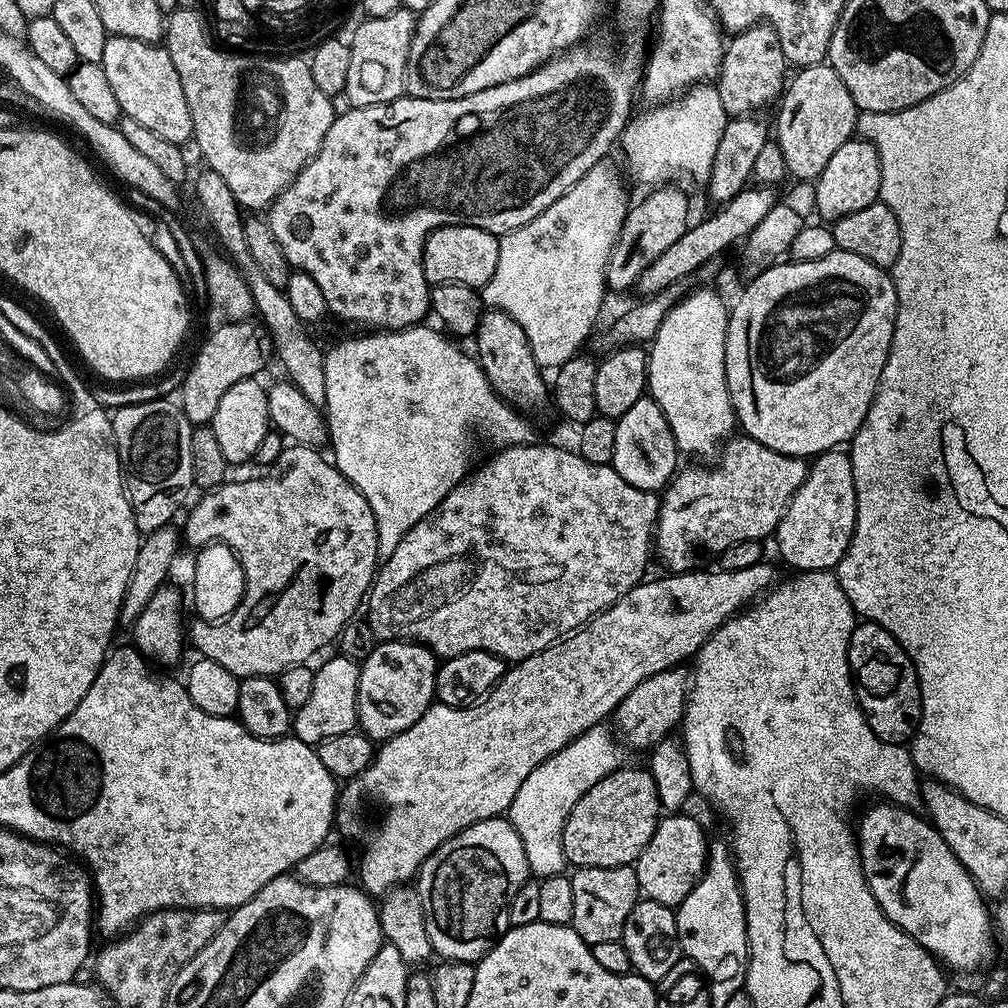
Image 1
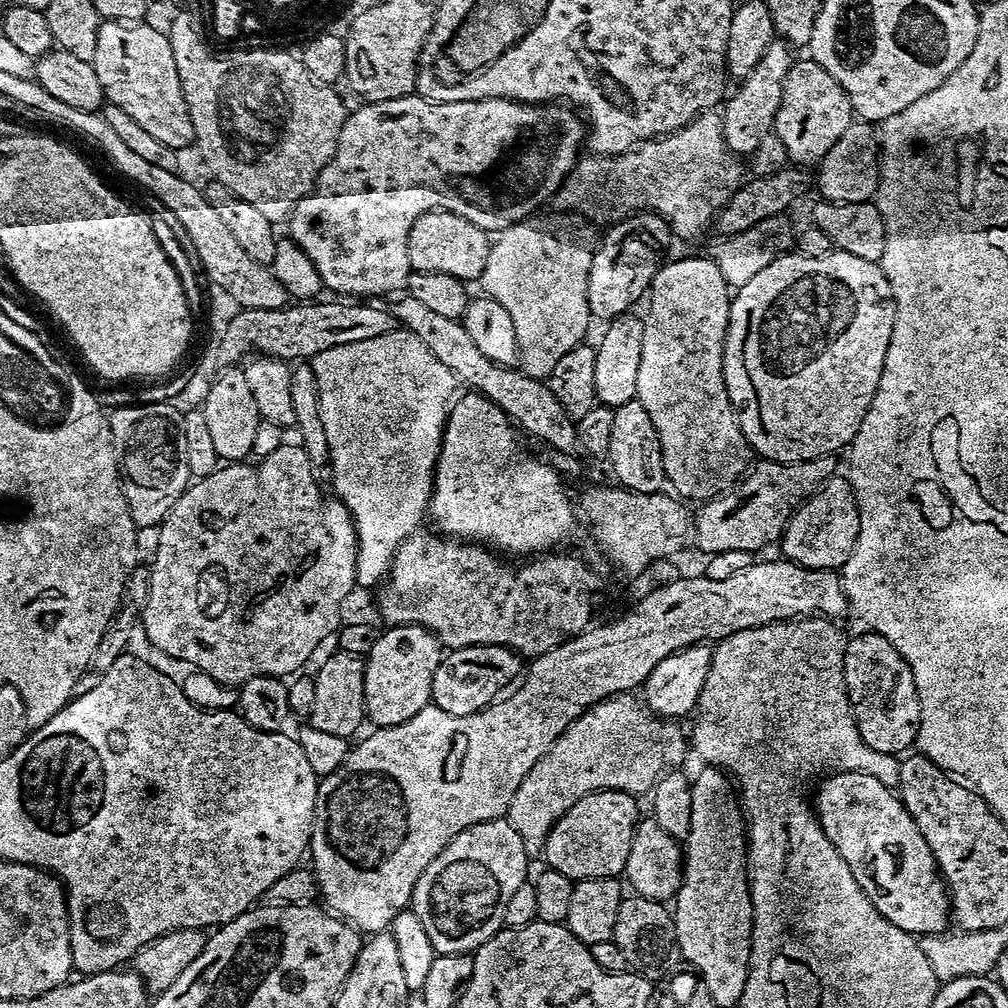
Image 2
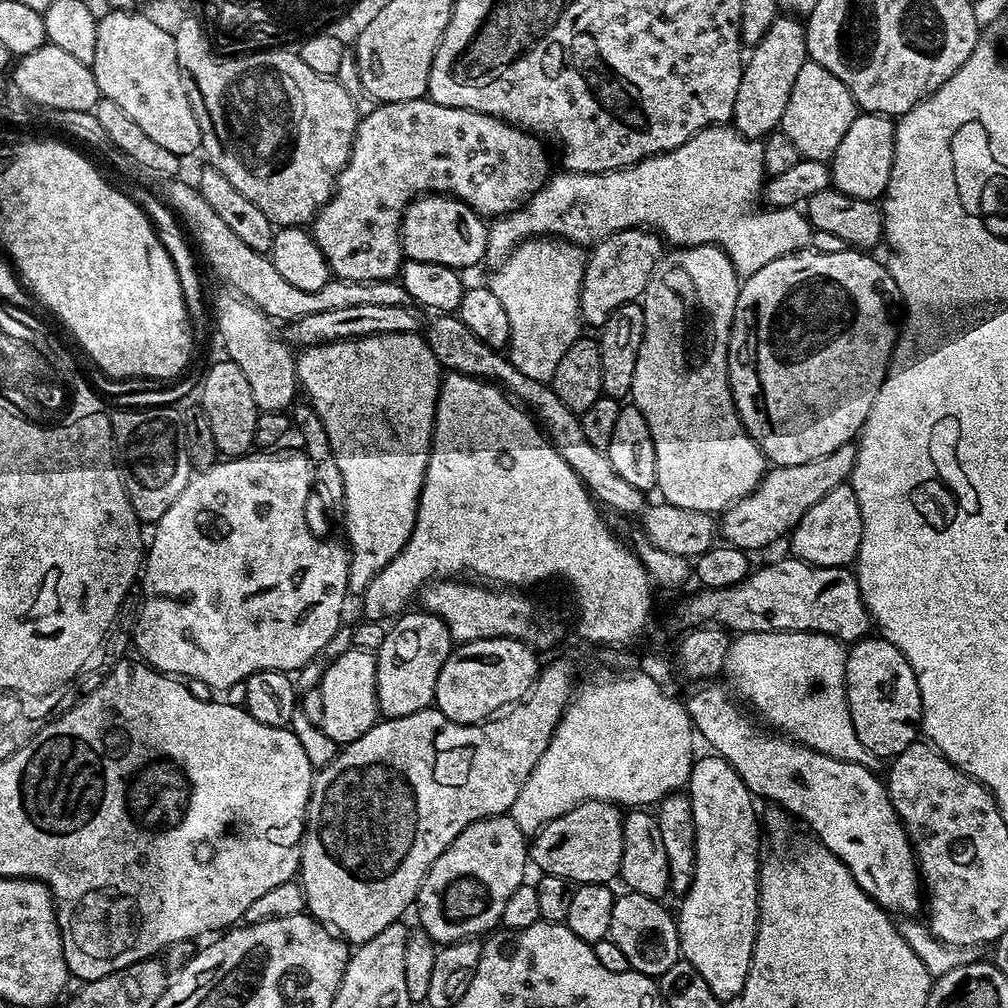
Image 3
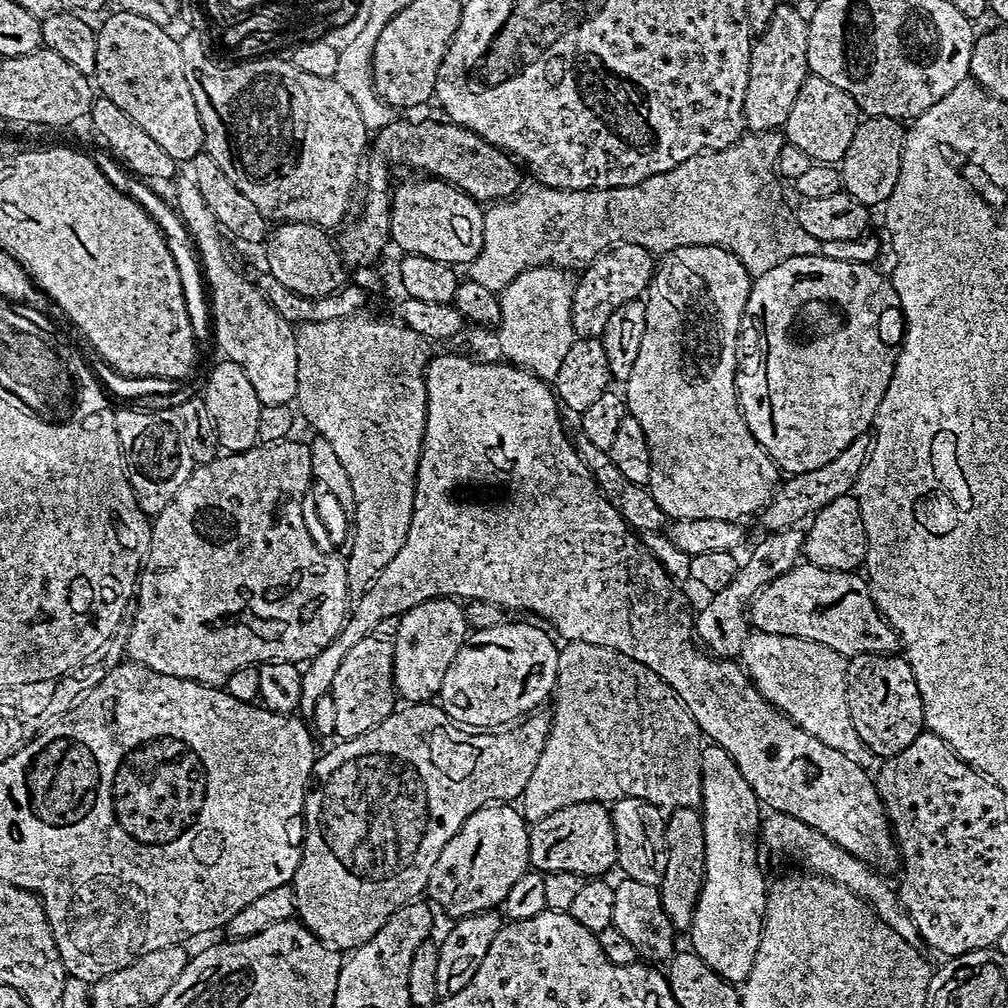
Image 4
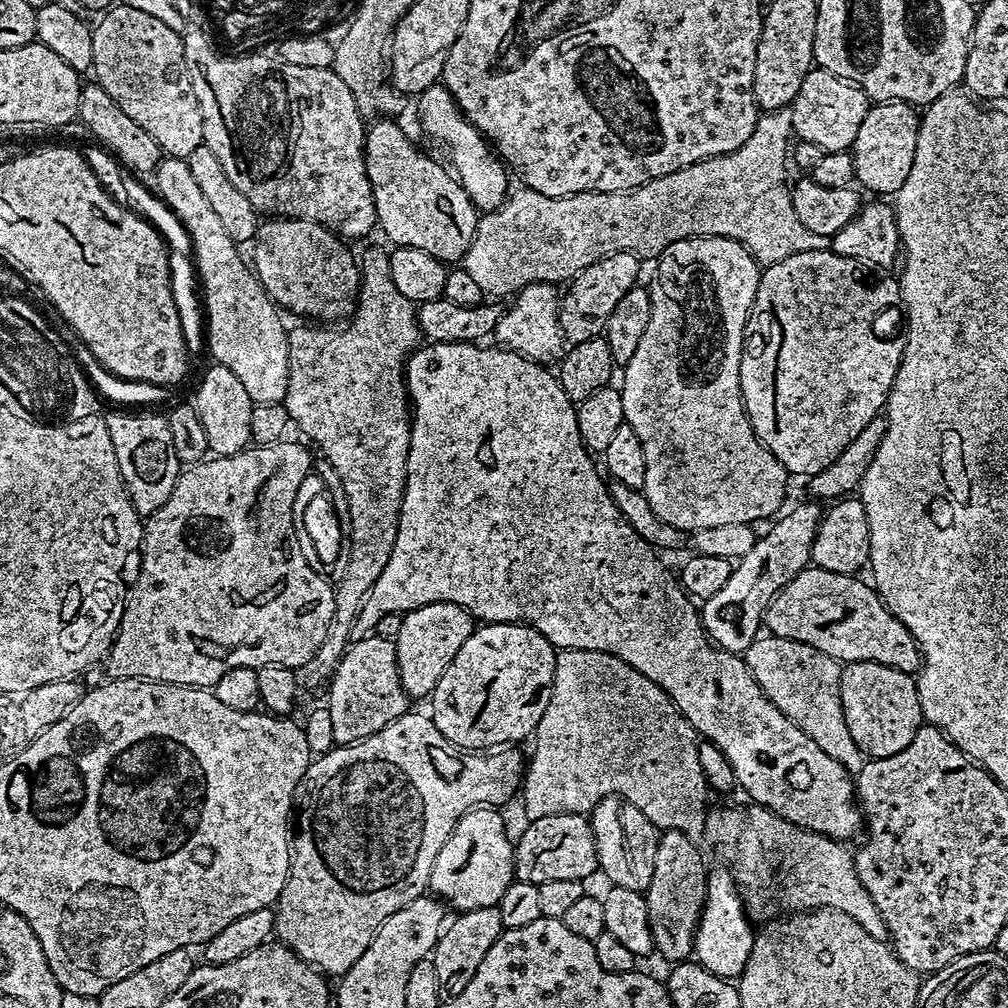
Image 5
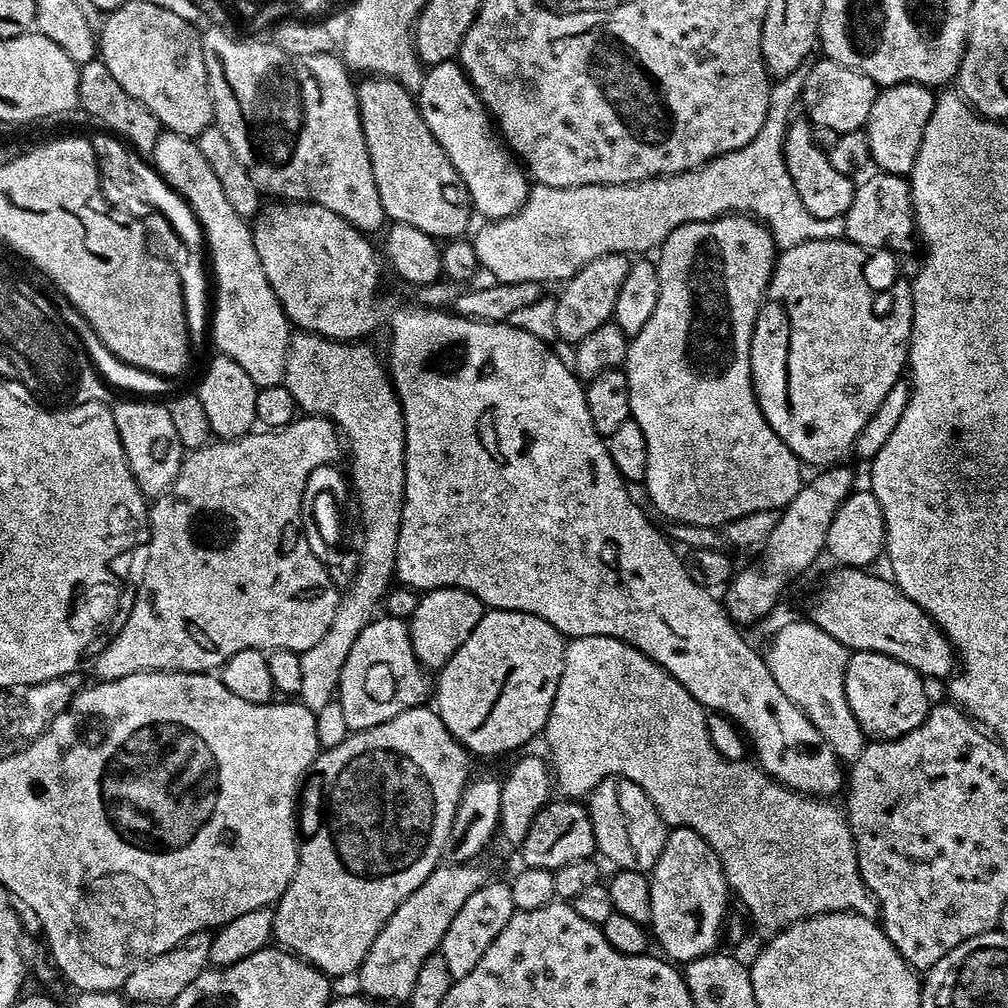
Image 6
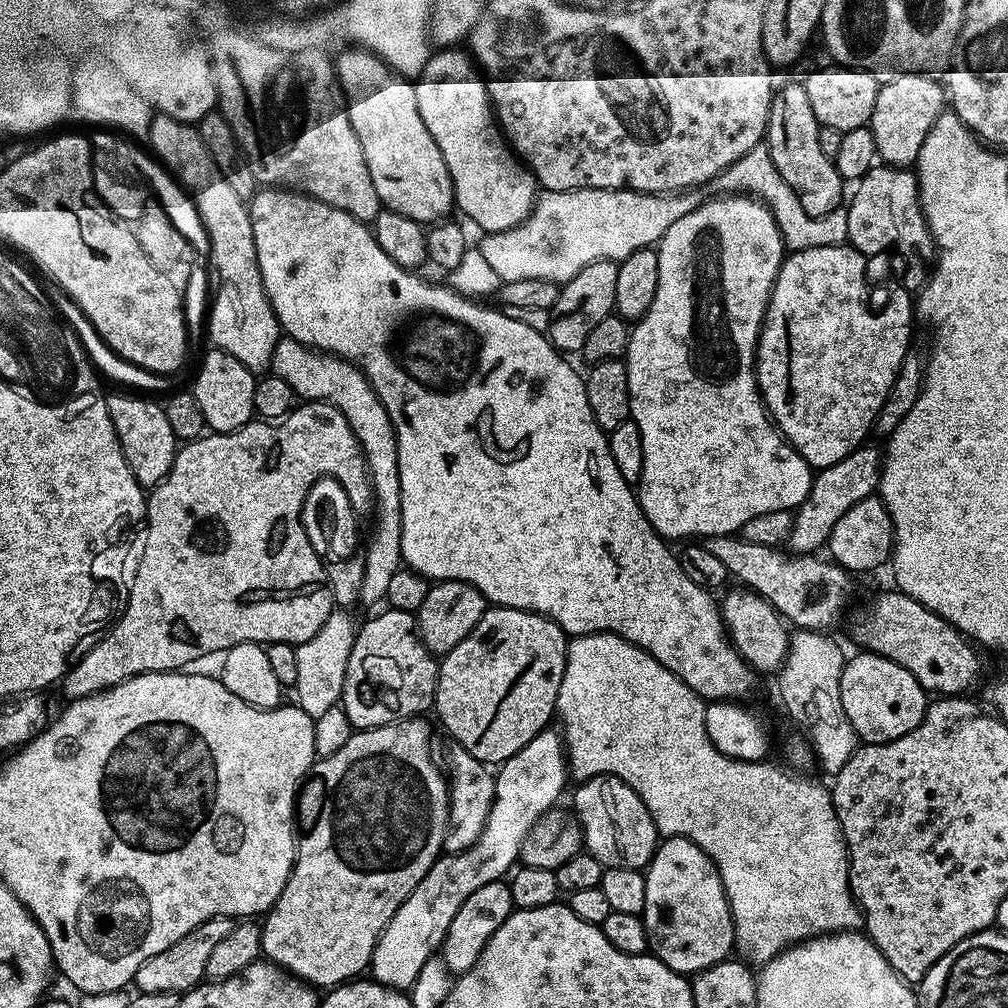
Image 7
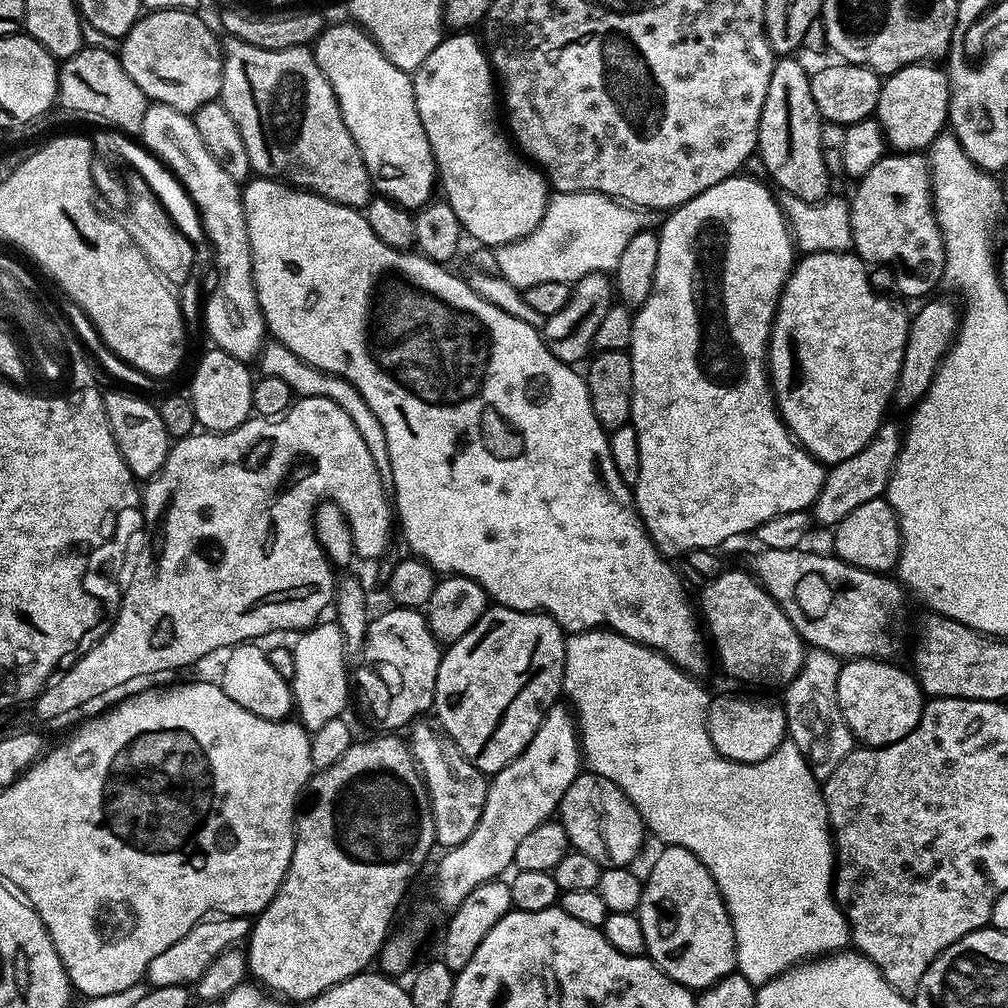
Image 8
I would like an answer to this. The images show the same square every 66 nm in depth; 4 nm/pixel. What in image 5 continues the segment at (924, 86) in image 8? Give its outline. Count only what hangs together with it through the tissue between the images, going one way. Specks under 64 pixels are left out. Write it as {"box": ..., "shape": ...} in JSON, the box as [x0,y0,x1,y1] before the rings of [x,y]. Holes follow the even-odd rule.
{"box":[852,101,920,194],"shape":[[[881,101],[871,105],[859,127],[852,147],[856,163],[856,180],[864,183],[872,194],[895,194],[910,174],[917,144],[920,116],[917,109],[904,101]]]}

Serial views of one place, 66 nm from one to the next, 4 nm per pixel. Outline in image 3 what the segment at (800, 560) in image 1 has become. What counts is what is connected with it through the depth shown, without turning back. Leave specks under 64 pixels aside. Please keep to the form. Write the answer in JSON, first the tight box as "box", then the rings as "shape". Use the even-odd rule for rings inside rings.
{"box":[790,482,862,568],"shape":[[[845,482],[830,490],[822,502],[814,502],[806,514],[797,522],[790,533],[791,555],[797,560],[805,560],[815,568],[848,568],[853,563],[862,542],[862,514],[858,506],[856,492],[851,483]]]}

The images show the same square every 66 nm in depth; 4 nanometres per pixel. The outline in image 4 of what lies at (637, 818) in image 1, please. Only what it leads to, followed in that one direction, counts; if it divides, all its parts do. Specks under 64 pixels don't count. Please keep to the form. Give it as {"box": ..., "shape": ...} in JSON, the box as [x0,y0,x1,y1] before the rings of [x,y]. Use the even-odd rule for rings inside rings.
{"box":[526,803,616,882],"shape":[[[603,803],[568,805],[533,823],[526,839],[533,869],[540,874],[562,874],[577,882],[605,882],[616,867],[616,824]]]}

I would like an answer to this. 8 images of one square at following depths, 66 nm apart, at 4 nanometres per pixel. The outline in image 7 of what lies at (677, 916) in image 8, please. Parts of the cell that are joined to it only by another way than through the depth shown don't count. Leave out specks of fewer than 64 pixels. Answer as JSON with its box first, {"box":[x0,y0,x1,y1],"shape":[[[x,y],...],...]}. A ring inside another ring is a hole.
{"box":[642,836,736,974],"shape":[[[681,836],[661,839],[656,845],[656,853],[644,872],[646,882],[646,902],[642,919],[648,935],[651,955],[657,956],[670,970],[681,974],[692,972],[707,973],[708,969],[733,955],[736,931],[732,925],[732,911],[722,886],[722,878],[714,862],[694,842]]]}

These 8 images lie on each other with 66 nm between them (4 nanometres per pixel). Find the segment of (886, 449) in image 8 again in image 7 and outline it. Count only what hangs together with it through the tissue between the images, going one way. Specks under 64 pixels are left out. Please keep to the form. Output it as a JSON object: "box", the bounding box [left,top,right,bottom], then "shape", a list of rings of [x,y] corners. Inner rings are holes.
{"box":[786,447,882,553],"shape":[[[868,447],[854,448],[851,454],[842,458],[842,462],[834,462],[834,466],[821,468],[813,475],[810,494],[806,494],[800,507],[795,509],[792,529],[786,541],[787,547],[793,553],[819,553],[827,545],[830,530],[834,530],[838,518],[842,518],[842,514],[846,514],[850,506],[862,502],[862,498],[873,495],[879,489],[882,452],[881,449]]]}

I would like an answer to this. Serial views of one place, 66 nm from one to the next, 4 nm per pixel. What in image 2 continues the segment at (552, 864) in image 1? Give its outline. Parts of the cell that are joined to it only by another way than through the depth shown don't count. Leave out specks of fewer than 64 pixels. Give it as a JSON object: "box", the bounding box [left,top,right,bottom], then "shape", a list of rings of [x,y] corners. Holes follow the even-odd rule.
{"box":[506,693,688,858],"shape":[[[621,693],[619,696],[613,696],[611,699],[604,700],[602,703],[596,704],[594,707],[585,711],[583,715],[579,716],[578,719],[560,735],[559,739],[552,745],[551,750],[531,768],[530,773],[528,773],[526,778],[523,779],[523,782],[519,784],[518,790],[515,791],[514,798],[511,799],[508,805],[506,819],[508,823],[514,827],[514,830],[518,831],[519,837],[522,838],[523,848],[529,857],[536,858],[543,853],[545,838],[548,837],[549,830],[553,828],[554,822],[558,817],[561,817],[570,806],[574,805],[575,802],[578,802],[578,799],[584,797],[586,794],[602,789],[618,789],[618,791],[640,796],[642,792],[644,792],[644,794],[649,793],[653,785],[656,784],[656,781],[660,779],[665,771],[671,771],[683,765],[681,763],[684,760],[684,756],[688,754],[688,740],[685,731],[683,734],[675,725],[677,724],[675,721],[661,720],[659,717],[653,716],[653,714],[644,707],[643,703],[637,697],[636,699],[634,697],[635,695],[631,693]]]}

